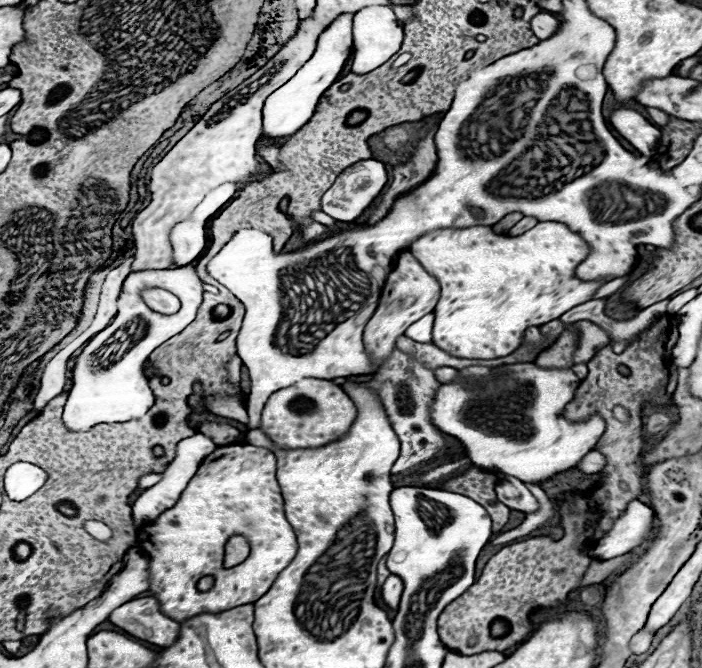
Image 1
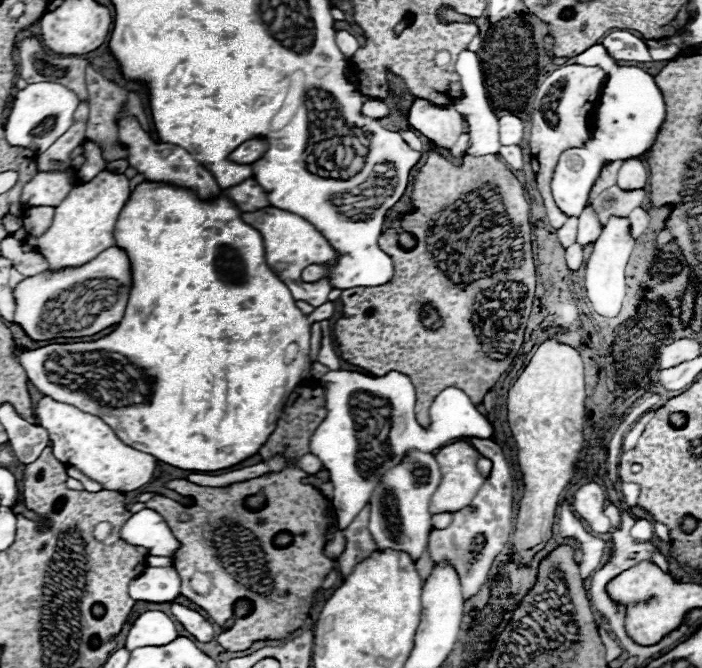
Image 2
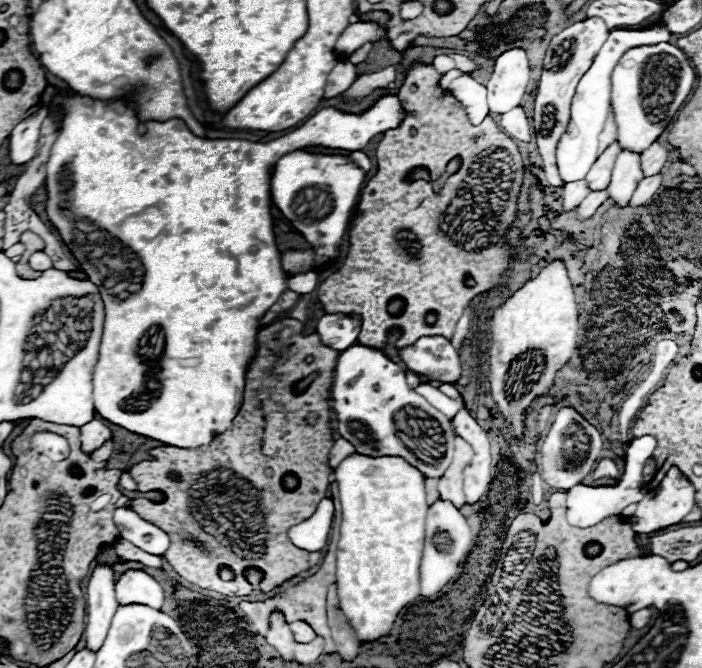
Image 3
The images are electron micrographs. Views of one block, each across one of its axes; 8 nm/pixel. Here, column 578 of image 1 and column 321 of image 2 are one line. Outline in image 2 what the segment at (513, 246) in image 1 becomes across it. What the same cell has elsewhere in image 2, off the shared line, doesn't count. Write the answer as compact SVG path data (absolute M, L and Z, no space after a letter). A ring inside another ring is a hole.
M268 206L264 210L248 212L248 214L244 214L244 220L248 220L248 224L252 224L262 234L264 248L266 248L266 262L282 278L282 282L290 288L294 300L304 300L304 302L312 304L314 308L328 302L328 292L332 290L328 280L304 282L300 276L302 270L310 264L328 264L328 262L336 260L336 250L332 250L328 240L308 220L304 220L296 214L290 214L286 210L272 208L272 206Z

